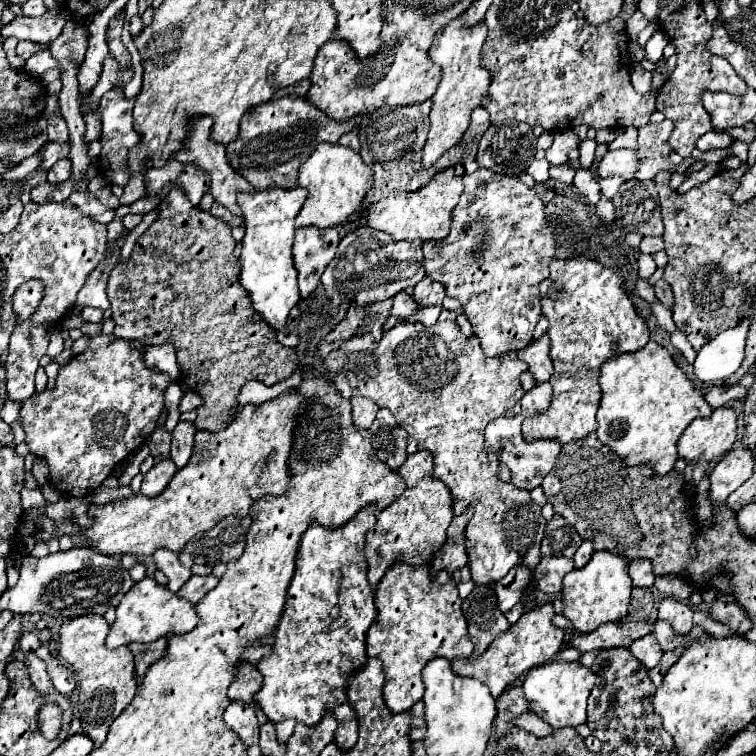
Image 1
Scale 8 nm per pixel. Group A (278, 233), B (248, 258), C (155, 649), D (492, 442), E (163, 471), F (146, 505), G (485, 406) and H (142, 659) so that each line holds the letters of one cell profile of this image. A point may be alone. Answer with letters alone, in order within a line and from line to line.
A B
C H
D
E
F
G

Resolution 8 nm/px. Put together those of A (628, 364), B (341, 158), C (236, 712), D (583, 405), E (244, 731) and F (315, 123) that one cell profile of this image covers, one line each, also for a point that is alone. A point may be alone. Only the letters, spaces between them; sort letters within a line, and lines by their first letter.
A
B
C E
D
F

